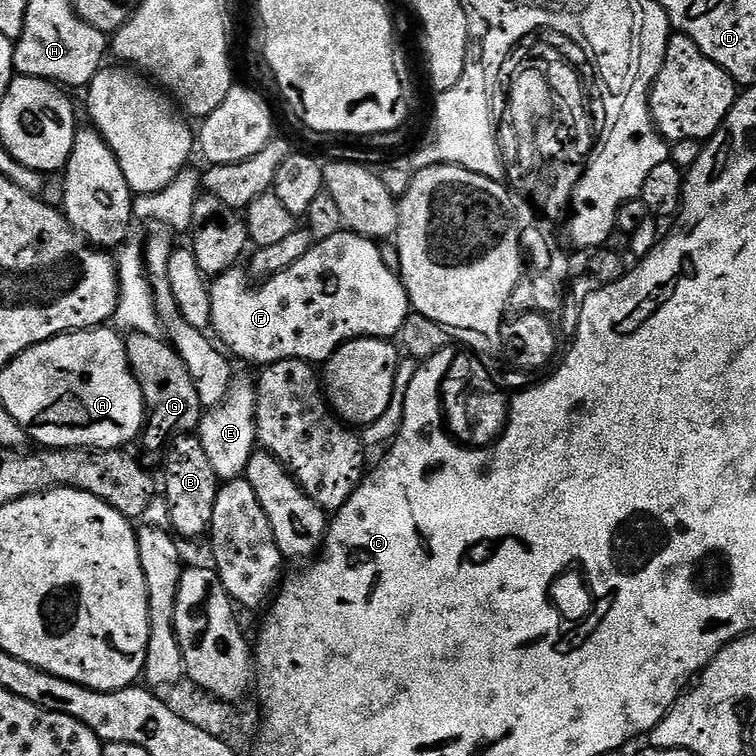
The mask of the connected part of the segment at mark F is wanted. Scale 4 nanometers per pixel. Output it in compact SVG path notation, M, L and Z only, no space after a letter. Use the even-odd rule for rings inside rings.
M341 230L313 243L306 258L298 258L294 266L263 281L259 287L253 286L249 277L240 273L239 267L231 268L229 272L215 277L210 284L211 331L216 332L215 339L221 345L224 343L223 347L237 361L240 359L248 364L267 366L283 360L327 362L348 340L395 337L410 315L408 291L393 265L391 268L384 261L376 244L379 243L375 239L360 236L351 230Z

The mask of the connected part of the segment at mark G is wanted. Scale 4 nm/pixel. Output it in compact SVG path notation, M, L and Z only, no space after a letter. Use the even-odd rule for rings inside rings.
M138 332L125 339L124 349L144 399L146 423L142 429L143 439L167 441L191 433L199 425L202 409L198 402L198 390L194 390L194 382L176 349L163 339Z

